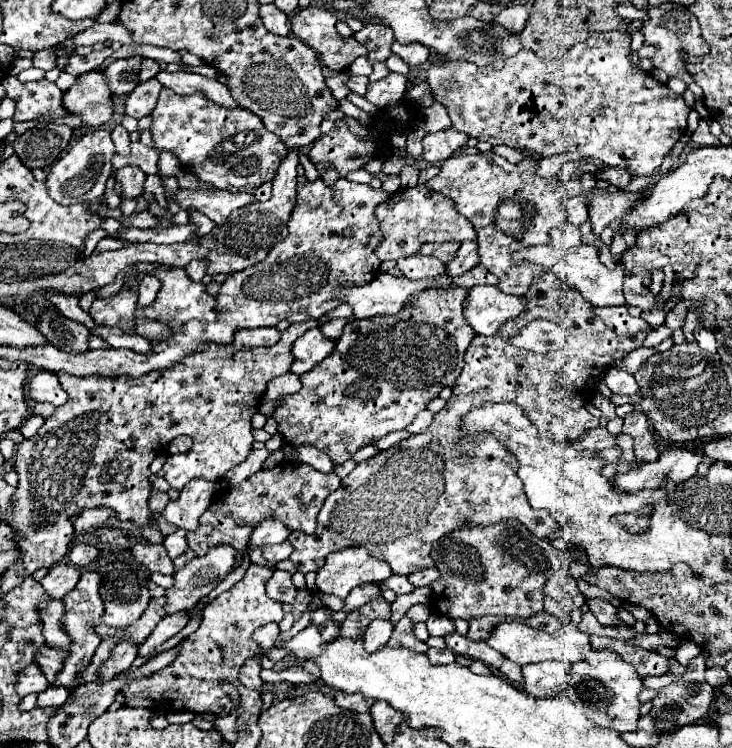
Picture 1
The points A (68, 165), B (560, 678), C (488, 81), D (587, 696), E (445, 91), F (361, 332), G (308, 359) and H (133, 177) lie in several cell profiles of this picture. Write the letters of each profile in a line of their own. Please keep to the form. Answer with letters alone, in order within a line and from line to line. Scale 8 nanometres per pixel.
A
B
C E
D
F
G
H

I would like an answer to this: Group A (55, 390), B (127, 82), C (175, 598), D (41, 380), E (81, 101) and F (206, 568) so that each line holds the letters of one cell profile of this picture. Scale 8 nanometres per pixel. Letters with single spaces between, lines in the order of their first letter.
A D
B
C F
E

